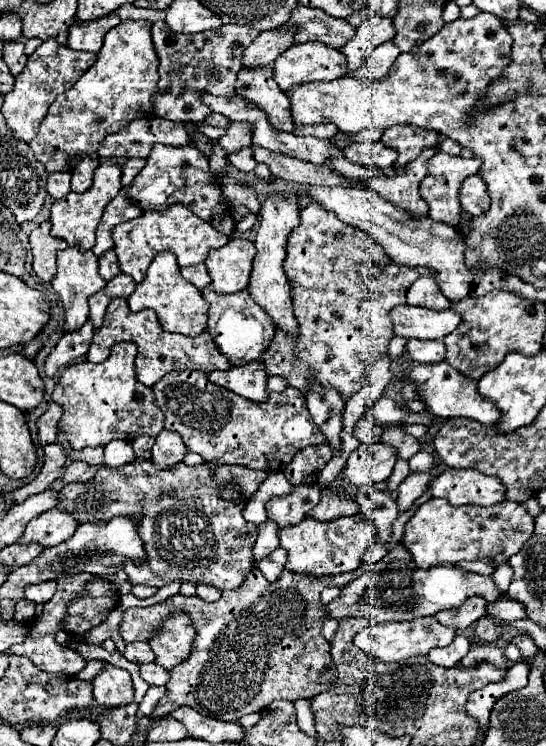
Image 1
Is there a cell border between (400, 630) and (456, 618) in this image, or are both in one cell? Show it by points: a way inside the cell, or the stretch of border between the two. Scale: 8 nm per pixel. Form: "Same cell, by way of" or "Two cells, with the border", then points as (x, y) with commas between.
Two cells, with the border (435, 615), (436, 619), (442, 625), (448, 627), (455, 627), (457, 630)

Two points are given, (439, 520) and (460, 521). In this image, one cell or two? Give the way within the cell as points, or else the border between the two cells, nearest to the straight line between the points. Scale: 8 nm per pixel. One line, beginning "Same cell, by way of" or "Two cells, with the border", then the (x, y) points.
Same cell, by way of (450, 522)

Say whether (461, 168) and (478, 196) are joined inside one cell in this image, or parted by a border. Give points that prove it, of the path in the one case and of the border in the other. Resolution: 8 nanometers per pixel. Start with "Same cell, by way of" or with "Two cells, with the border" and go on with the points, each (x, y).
Two cells, with the border (463, 212), (459, 200), (459, 192), (462, 188), (462, 183), (468, 177), (478, 174)

